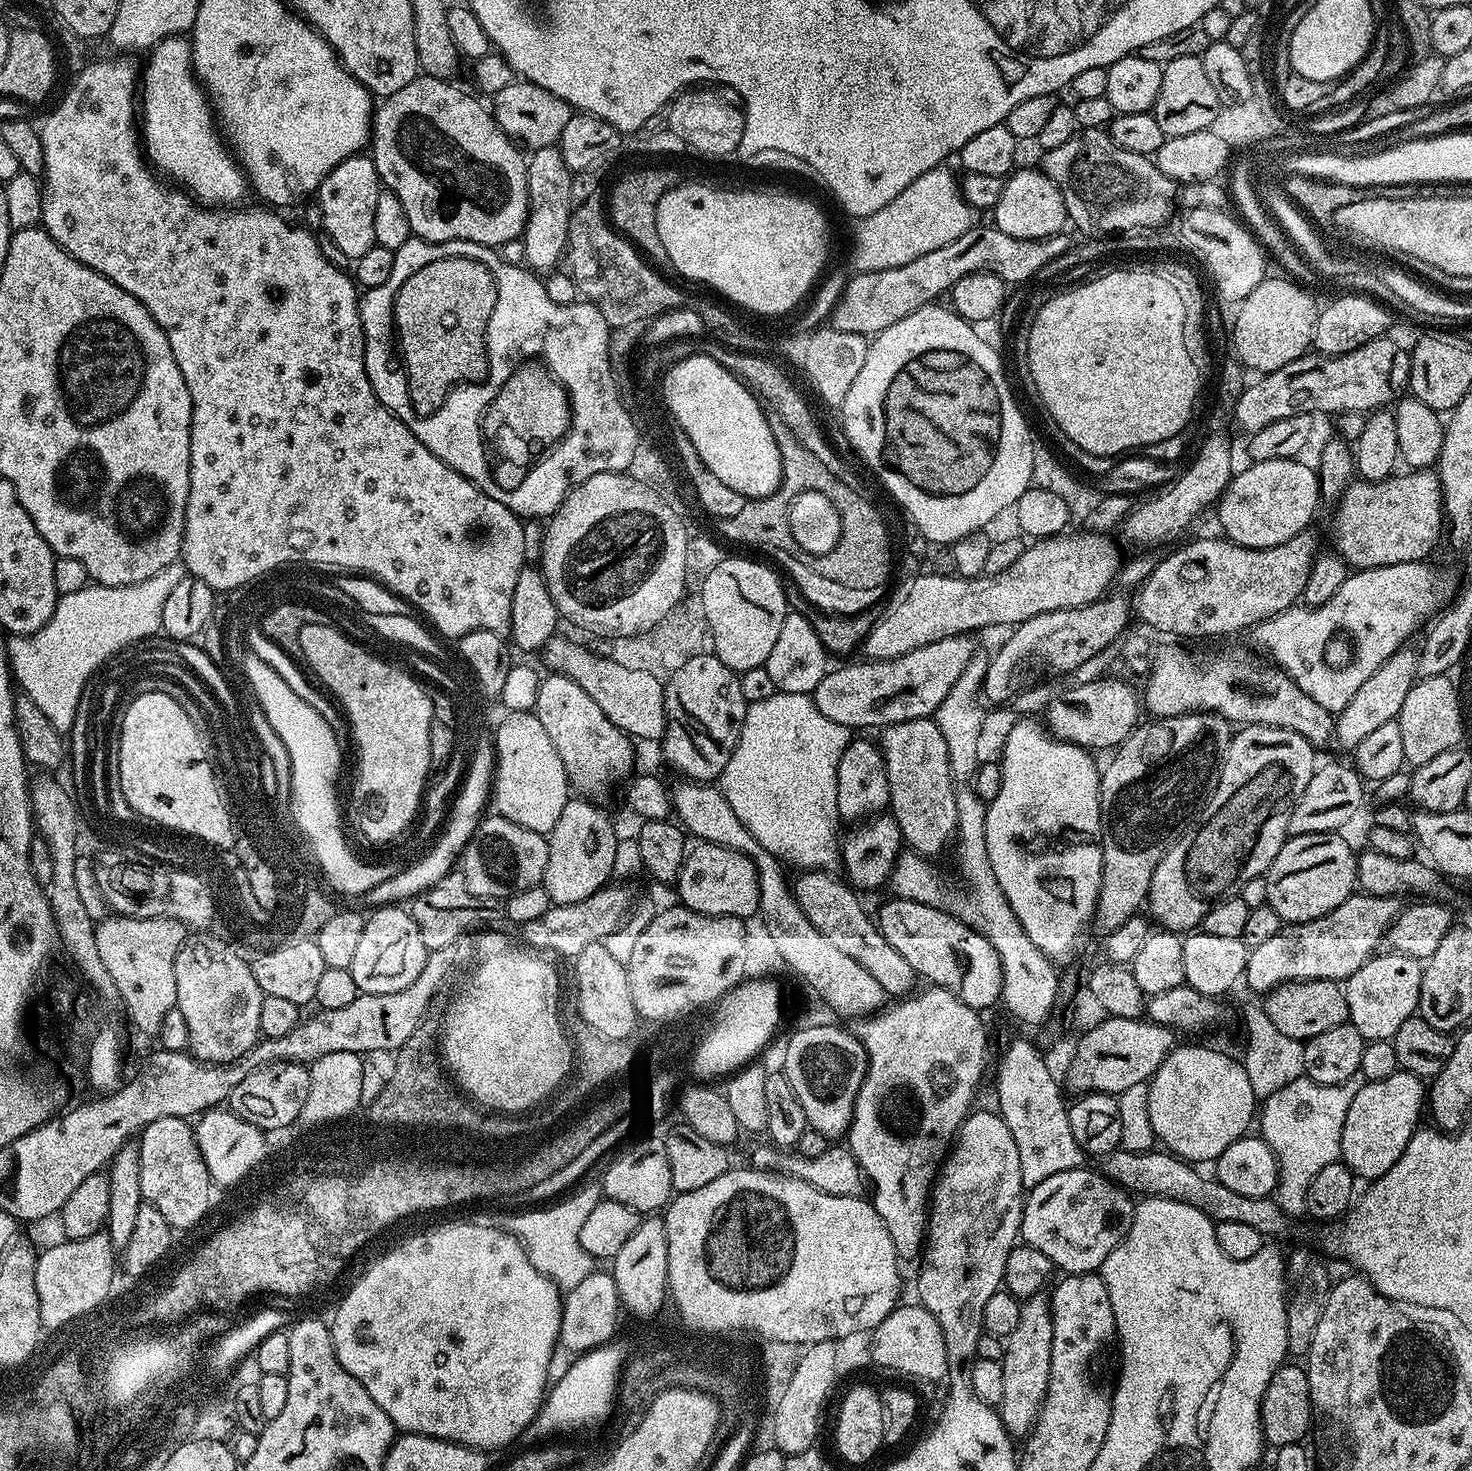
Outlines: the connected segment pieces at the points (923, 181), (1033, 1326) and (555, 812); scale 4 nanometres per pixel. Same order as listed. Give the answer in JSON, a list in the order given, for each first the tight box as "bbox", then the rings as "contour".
[{"bbox":[856,167,974,272],"contour":[[[947,167],[931,168],[922,178],[914,178],[894,202],[886,202],[882,210],[863,217],[856,228],[856,268],[861,272],[877,272],[890,270],[894,266],[906,266],[906,262],[914,262],[914,258],[922,258],[922,254],[930,254],[930,250],[938,250],[938,246],[946,246],[946,242],[954,242],[961,234],[966,234],[974,226],[974,211],[964,201],[960,192],[957,177],[947,172]]]},{"bbox":[998,1291,1054,1437],"contour":[[[1047,1291],[1036,1292],[1021,1303],[1020,1317],[1014,1330],[1003,1341],[1002,1402],[998,1406],[1000,1420],[1009,1436],[1027,1437],[1036,1425],[1050,1382],[1050,1354],[1054,1346],[1052,1298]]]},{"bbox":[494,711,570,834],"contour":[[[535,711],[508,712],[505,717],[494,732],[495,811],[518,826],[526,826],[526,830],[547,834],[570,799],[562,758],[558,758],[558,750],[554,750],[554,742],[550,742],[550,734],[538,722]]]}]

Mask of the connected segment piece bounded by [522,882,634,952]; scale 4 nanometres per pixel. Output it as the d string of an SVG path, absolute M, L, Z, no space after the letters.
M612 882L599 888L590 898L573 904L553 904L546 914L526 922L522 926L522 939L531 945L559 948L562 952L576 952L584 945L599 944L615 932L628 919L633 907L631 892L622 885Z

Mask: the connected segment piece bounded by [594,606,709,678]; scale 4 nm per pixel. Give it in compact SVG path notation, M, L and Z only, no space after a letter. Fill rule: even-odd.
M693 606L685 613L668 616L662 622L658 622L658 626L637 636L597 639L594 651L597 656L605 656L608 660L618 662L618 666L630 666L630 670L646 670L646 674L654 674L661 678L670 677L674 670L678 670L678 666L686 666L690 658L701 655L709 639L704 610L696 610Z

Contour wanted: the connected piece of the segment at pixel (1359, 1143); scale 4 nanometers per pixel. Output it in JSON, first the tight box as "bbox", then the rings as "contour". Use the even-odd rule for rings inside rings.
{"bbox":[1340,1070,1426,1181],"contour":[[[1397,1070],[1390,1074],[1390,1078],[1365,1082],[1362,1090],[1354,1094],[1350,1110],[1346,1110],[1340,1160],[1361,1181],[1377,1180],[1394,1166],[1394,1162],[1398,1162],[1398,1158],[1402,1158],[1402,1150],[1406,1150],[1410,1138],[1421,1127],[1420,1111],[1423,1113],[1425,1108],[1426,1084],[1419,1076]]]}

